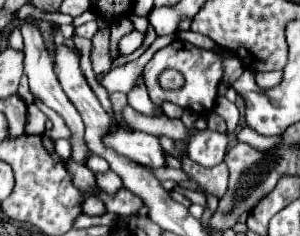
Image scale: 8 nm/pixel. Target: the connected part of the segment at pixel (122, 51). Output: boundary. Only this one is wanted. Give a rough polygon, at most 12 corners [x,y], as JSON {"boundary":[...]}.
{"boundary":[[130,31],[118,41],[118,55],[134,53],[144,35]]}

